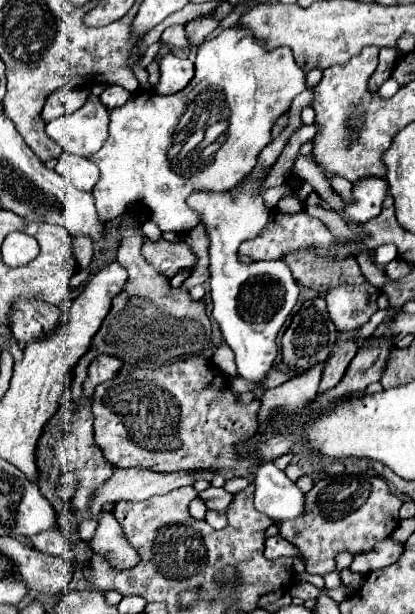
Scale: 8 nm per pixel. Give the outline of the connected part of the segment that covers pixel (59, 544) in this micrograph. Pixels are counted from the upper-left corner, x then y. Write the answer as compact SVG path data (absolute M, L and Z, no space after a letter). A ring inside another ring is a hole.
M50 530L50 532L42 532L38 536L30 538L34 550L40 550L44 554L50 556L66 556L66 552L70 552L68 540L64 538L64 534L60 530Z

